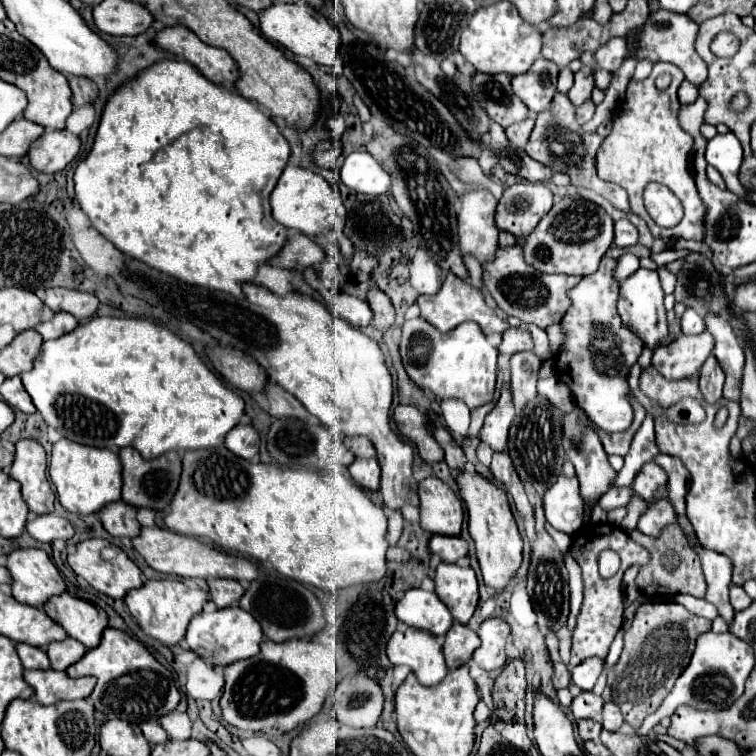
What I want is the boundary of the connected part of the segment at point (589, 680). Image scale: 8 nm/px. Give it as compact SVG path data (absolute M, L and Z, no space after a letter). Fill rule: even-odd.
M590 657L586 661L582 661L580 665L576 665L572 669L572 681L582 689L582 691L592 691L592 687L596 685L598 675L602 673L602 665L604 661L598 657Z

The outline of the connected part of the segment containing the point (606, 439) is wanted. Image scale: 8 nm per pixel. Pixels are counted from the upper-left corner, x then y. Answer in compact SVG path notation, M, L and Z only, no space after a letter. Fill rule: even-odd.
M632 391L628 393L628 397L630 397L630 405L634 409L634 421L632 421L632 425L626 431L622 431L622 433L606 433L602 429L596 429L596 433L598 433L598 437L600 437L600 441L602 441L604 449L606 449L606 453L610 453L610 455L626 457L626 453L630 449L630 443L632 443L632 437L640 429L642 419L646 415L646 409L636 401L636 397L632 395Z

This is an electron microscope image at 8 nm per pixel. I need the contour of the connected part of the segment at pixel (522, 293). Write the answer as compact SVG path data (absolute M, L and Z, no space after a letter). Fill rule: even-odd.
M518 245L502 247L492 261L482 265L484 289L492 295L496 305L508 317L518 317L526 323L536 323L538 327L548 327L566 315L566 309L570 307L570 299L566 297L566 291L578 285L580 279L582 277L574 277L574 275L538 273L532 265L526 265L524 253Z

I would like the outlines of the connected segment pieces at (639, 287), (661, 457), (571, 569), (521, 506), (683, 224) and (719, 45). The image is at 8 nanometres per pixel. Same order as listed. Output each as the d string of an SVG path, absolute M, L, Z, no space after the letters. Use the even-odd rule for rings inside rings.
M639 268L622 287L618 299L618 313L622 323L632 329L648 347L656 349L656 343L668 335L668 321L664 309L664 291L660 287L660 279L656 270Z
M658 453L652 461L668 473L668 493L666 493L666 497L674 505L674 511L676 511L676 517L678 517L678 523L682 525L682 529L690 535L692 543L696 547L700 547L700 543L696 539L696 533L694 533L694 529L692 529L692 525L690 525L690 521L684 513L684 495L688 491L688 481L690 481L690 475L688 475L686 467L682 465L682 461L678 457L670 457L670 455L664 455L664 453Z
M566 553L564 561L566 561L566 569L569 575L568 584L570 590L568 631L570 631L570 635L572 635L574 629L576 629L576 619L578 619L578 613L580 613L580 607L582 607L582 577L580 577L578 563L570 557L570 553Z
M494 453L490 471L492 471L492 475L504 485L504 489L508 491L508 495L512 497L518 513L520 513L522 517L532 519L532 517L534 517L534 507L530 505L530 501L528 501L528 497L526 497L526 493L524 493L524 485L522 485L522 481L518 479L518 473L516 473L510 457L508 457L506 453Z
M656 63L650 77L644 81L630 81L626 99L614 113L612 133L604 139L604 143L598 149L596 169L598 169L600 179L616 183L622 189L626 189L628 199L630 199L630 209L648 223L654 237L670 239L672 235L680 235L684 239L702 241L702 235L704 235L702 219L704 219L706 209L698 197L694 177L690 171L690 153L692 153L694 139L688 131L680 127L680 119L678 119L680 103L676 97L676 91L682 81L684 81L682 71L670 63ZM662 73L672 75L672 83L666 91L658 91L654 85L656 77ZM648 183L666 185L682 201L684 219L680 221L680 225L672 229L664 229L664 227L658 227L654 221L648 221L648 213L642 203L642 191Z
M736 39L736 45L728 45L728 43L732 43L732 41L712 41L710 49L712 49L712 53L718 55L718 57L732 57L732 55L736 55L740 41Z

